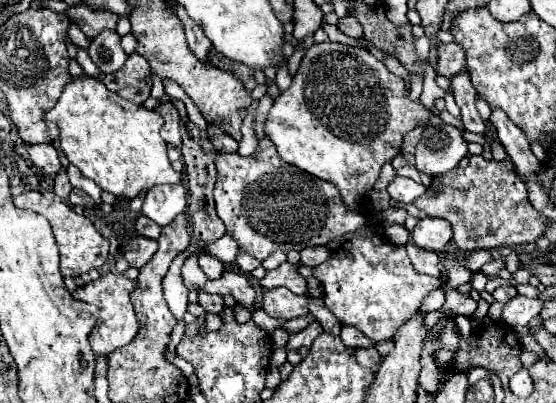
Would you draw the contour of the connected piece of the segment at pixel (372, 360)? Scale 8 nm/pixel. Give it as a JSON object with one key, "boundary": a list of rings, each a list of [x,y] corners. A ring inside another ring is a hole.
{"boundary":[[[368,347],[368,349],[358,349],[356,351],[356,357],[358,357],[358,363],[362,367],[368,367],[368,369],[376,369],[380,365],[380,353],[374,349],[374,347]]]}

